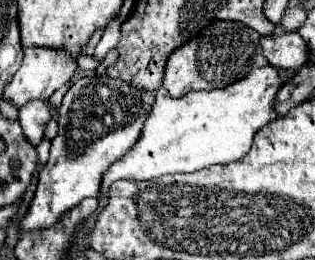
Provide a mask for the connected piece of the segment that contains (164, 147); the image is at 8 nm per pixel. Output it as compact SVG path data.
M271 64L253 68L251 74L233 82L229 88L217 88L207 92L189 92L183 98L171 98L161 84L153 112L149 114L137 148L123 156L105 172L105 184L101 194L107 194L109 186L119 178L149 180L177 172L197 172L213 164L229 164L241 160L253 144L253 136L259 128L275 122L279 116L273 110L277 92L283 86L279 70Z

